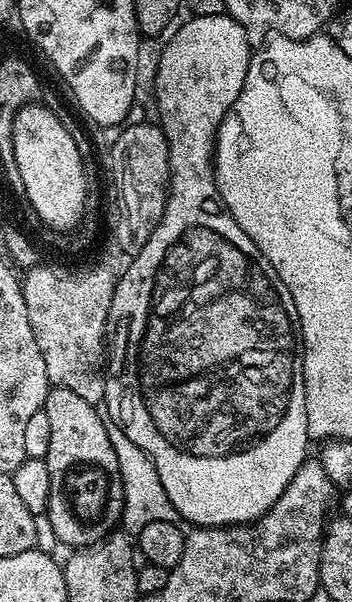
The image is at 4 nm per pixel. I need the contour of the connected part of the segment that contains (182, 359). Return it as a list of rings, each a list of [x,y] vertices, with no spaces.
[[[192,16],[177,30],[171,33],[172,41],[164,48],[160,56],[160,65],[156,68],[156,104],[160,107],[158,123],[164,129],[170,150],[170,182],[168,183],[168,201],[166,210],[154,230],[150,234],[150,242],[142,246],[136,256],[131,257],[128,269],[117,279],[114,298],[112,299],[112,315],[110,317],[110,351],[106,356],[106,379],[104,381],[103,403],[108,404],[106,415],[114,418],[134,442],[152,459],[158,470],[158,478],[162,482],[162,490],[166,498],[174,506],[177,517],[181,521],[189,520],[189,525],[198,528],[231,528],[237,524],[251,524],[268,513],[282,498],[282,490],[290,486],[294,474],[309,459],[308,444],[310,437],[306,426],[306,386],[304,385],[304,337],[300,335],[300,319],[294,306],[294,298],[290,290],[286,290],[286,282],[278,278],[274,266],[250,242],[246,230],[234,222],[228,207],[216,192],[216,179],[212,173],[214,153],[216,150],[216,131],[226,118],[230,106],[238,98],[242,86],[246,82],[246,70],[252,61],[253,45],[248,43],[246,30],[232,16]]]

